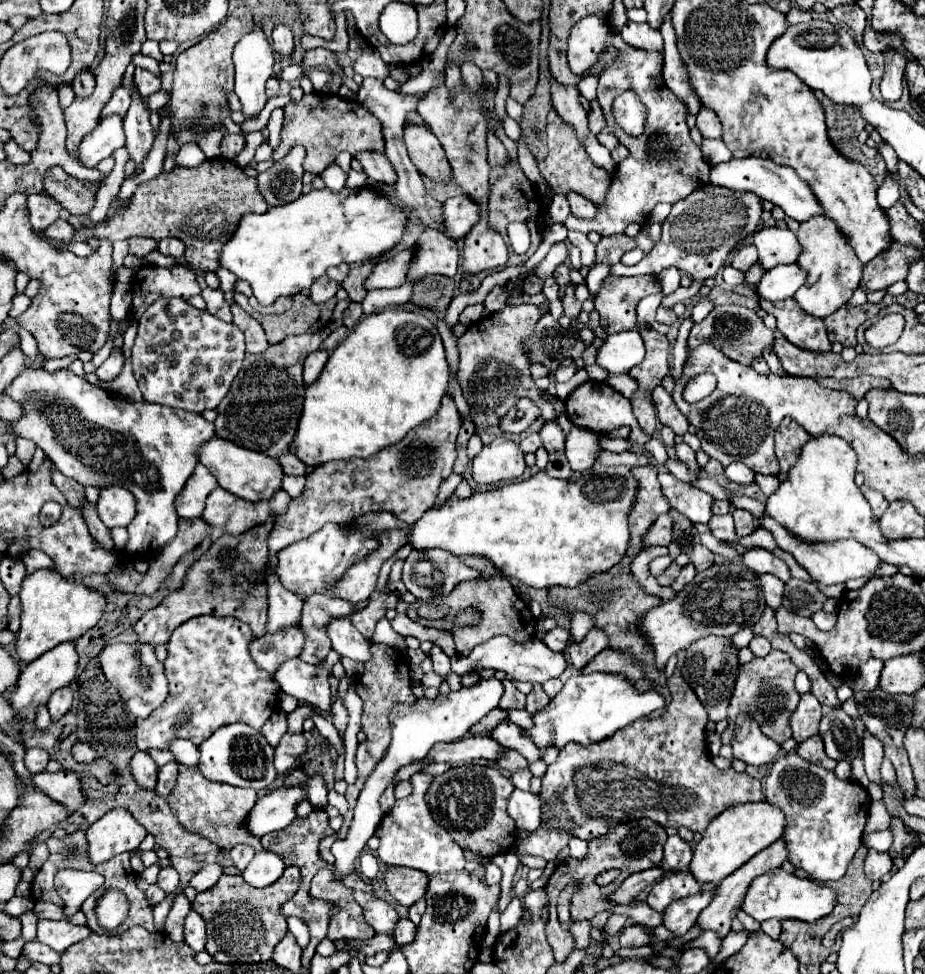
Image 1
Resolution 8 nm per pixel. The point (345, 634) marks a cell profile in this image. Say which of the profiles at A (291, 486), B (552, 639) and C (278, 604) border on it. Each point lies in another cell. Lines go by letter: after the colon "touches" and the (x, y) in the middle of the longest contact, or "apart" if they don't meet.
A: apart
B: apart
C: apart

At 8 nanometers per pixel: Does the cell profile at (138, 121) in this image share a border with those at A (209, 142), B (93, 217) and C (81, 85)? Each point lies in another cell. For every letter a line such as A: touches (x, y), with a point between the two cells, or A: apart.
A: apart
B: touches (128, 150)
C: apart

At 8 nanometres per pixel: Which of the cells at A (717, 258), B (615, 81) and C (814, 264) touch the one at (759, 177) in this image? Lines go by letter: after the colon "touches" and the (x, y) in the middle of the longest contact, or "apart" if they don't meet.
A: touches (736, 189)
B: touches (709, 173)
C: touches (811, 218)

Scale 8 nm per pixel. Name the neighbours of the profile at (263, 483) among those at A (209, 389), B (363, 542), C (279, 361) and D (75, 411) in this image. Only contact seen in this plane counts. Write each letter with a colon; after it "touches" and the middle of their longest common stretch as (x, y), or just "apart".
A: apart
B: apart
C: touches (246, 447)
D: touches (201, 445)

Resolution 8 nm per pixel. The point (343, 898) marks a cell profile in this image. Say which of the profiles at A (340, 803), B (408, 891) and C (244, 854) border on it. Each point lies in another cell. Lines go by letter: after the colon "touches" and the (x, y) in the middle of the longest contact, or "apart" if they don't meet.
A: apart
B: apart
C: apart

